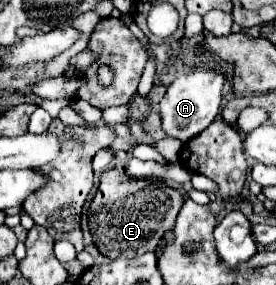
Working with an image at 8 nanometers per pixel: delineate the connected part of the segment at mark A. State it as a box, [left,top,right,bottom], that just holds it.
[160,72,224,142]

